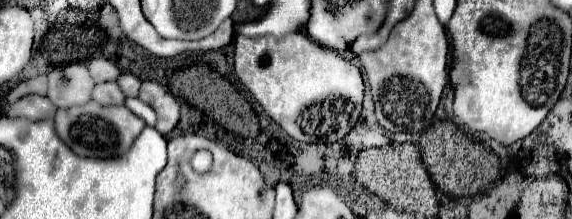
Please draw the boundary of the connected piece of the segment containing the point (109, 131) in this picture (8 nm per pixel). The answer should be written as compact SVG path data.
M95 101L81 107L59 109L55 115L57 135L81 157L121 157L129 151L129 145L133 145L133 139L137 139L145 127L147 123L133 115L127 107L101 107Z

